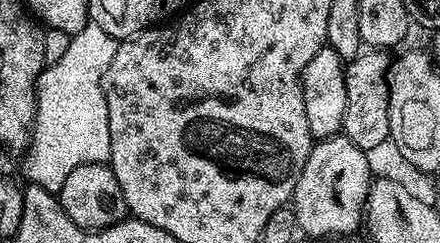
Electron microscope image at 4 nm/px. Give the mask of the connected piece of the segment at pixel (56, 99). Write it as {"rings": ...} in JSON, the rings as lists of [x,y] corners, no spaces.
{"rings":[[[84,26],[70,37],[67,53],[55,60],[55,64],[46,66],[37,77],[37,111],[29,149],[23,154],[25,174],[36,189],[60,192],[63,180],[67,180],[75,168],[96,162],[108,163],[111,128],[101,78],[118,45],[118,39],[111,37],[101,26]]]}

